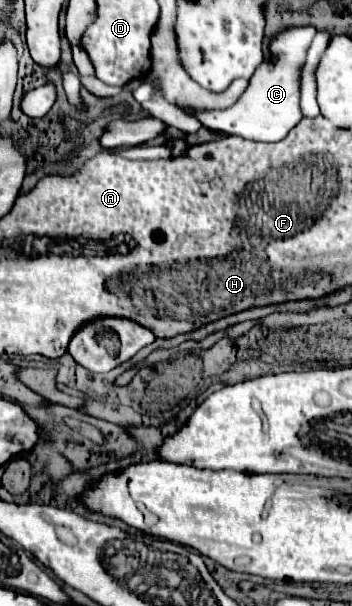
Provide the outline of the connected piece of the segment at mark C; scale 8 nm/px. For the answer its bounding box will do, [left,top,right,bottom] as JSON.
[190,28,316,142]

